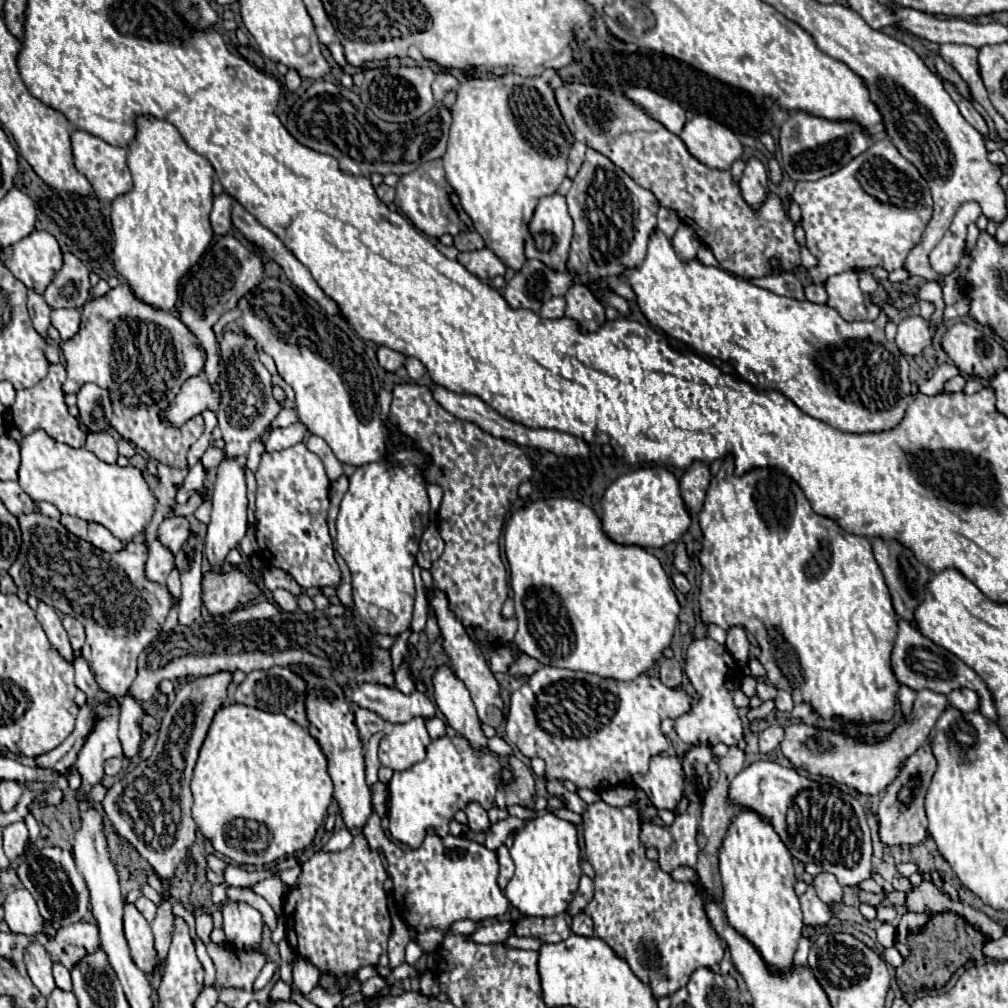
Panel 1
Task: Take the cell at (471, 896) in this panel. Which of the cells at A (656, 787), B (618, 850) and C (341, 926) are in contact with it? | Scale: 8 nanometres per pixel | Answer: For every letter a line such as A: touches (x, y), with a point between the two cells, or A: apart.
A: apart
B: apart
C: touches (377, 851)

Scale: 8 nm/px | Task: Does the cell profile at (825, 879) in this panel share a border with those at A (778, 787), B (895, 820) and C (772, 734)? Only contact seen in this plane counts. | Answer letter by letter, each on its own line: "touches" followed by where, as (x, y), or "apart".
A: touches (834, 877)
B: apart
C: apart

